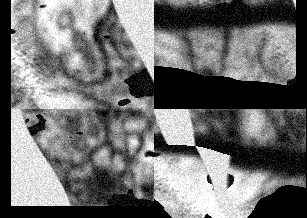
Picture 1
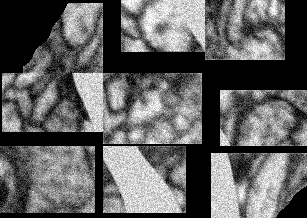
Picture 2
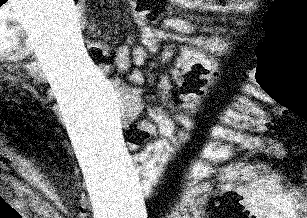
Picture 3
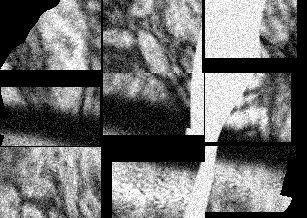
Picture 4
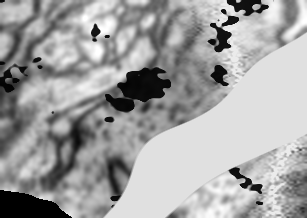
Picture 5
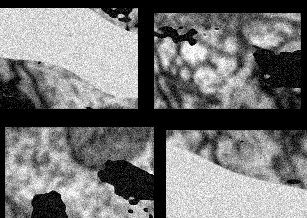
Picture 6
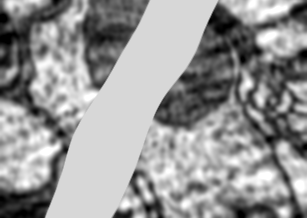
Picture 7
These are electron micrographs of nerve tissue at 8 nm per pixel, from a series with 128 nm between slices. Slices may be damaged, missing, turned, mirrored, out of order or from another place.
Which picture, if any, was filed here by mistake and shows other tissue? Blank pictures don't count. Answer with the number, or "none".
1

